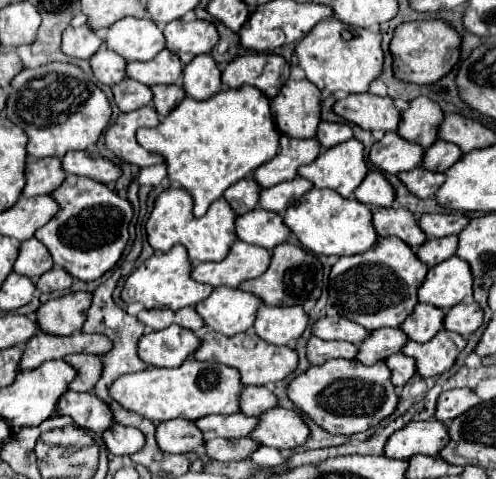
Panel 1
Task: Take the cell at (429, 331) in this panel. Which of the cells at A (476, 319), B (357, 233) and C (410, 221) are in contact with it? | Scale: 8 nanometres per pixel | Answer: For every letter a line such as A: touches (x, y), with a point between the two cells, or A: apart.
A: touches (442, 320)
B: apart
C: apart

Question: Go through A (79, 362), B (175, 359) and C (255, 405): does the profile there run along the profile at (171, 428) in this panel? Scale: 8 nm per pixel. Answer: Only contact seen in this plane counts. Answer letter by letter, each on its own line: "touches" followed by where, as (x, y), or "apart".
A: apart
B: apart
C: apart

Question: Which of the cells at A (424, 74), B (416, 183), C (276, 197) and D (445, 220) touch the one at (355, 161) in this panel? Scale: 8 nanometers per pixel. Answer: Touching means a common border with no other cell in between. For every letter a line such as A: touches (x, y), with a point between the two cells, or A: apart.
A: apart
B: apart
C: touches (306, 179)
D: apart

